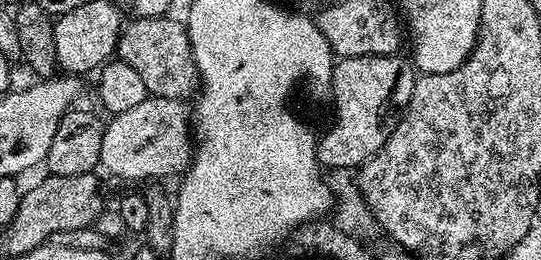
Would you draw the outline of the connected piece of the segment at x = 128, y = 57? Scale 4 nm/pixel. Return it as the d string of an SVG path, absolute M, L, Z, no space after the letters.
M133 17L132 22L125 21L118 39L118 58L130 64L130 68L135 68L138 76L142 76L149 95L188 100L200 85L200 73L192 59L187 25L181 19L179 22L172 17Z

